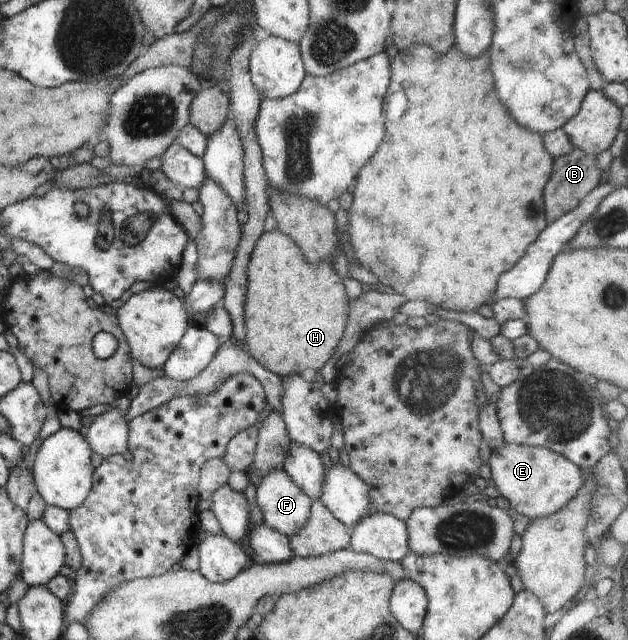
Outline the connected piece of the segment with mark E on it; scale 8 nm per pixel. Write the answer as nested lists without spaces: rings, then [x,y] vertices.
[[[503,443],[500,447],[492,449],[487,463],[492,479],[496,484],[500,495],[507,498],[514,511],[521,516],[533,519],[552,515],[563,508],[571,499],[574,499],[583,484],[582,470],[573,464],[568,458],[553,452],[545,447],[534,447],[529,445]]]

